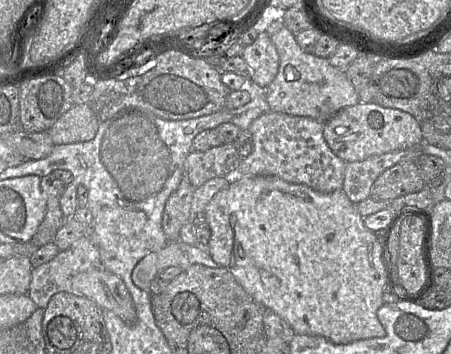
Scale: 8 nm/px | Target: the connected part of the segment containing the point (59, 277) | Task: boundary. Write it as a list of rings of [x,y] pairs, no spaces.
[[[84,236],[49,262],[32,269],[27,294],[38,308],[45,309],[56,293],[71,292],[75,275],[99,268],[102,268],[99,250]]]

